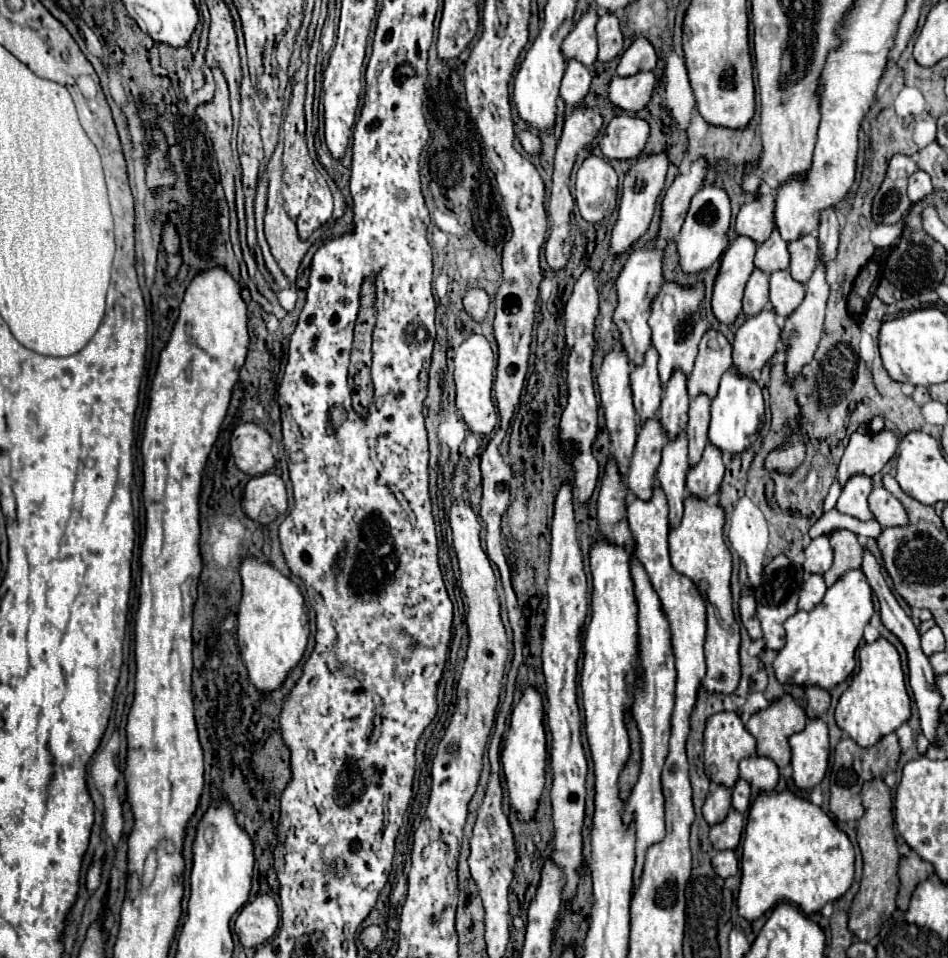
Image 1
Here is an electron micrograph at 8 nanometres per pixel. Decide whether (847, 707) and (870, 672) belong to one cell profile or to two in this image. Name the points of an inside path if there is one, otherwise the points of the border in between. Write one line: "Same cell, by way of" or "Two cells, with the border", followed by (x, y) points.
Same cell, by way of (856, 685)

